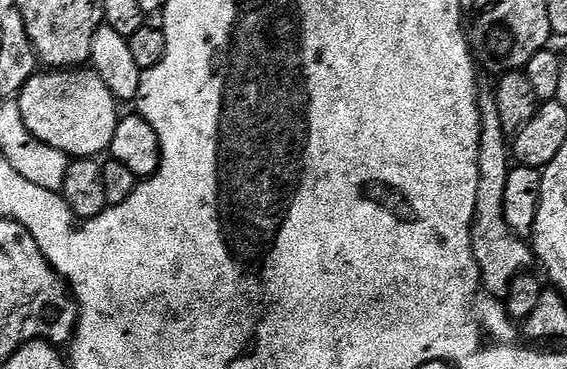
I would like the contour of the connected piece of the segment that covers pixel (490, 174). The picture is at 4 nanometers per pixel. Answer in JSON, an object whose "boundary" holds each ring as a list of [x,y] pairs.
{"boundary":[[[482,91],[479,96],[481,106],[481,181],[479,198],[475,198],[475,218],[471,230],[471,246],[475,250],[475,262],[479,262],[481,287],[491,296],[504,298],[511,290],[511,282],[534,267],[535,257],[530,241],[517,236],[503,214],[503,190],[507,190],[507,174],[511,167],[511,144],[499,122],[499,106],[492,91]]]}

